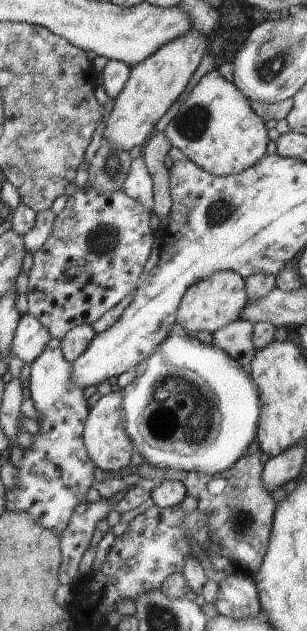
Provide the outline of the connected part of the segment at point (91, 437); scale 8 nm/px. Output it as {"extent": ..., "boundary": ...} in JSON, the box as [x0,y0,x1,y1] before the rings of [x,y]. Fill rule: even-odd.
{"extent":[83,391,136,475],"boundary":[[[121,391],[111,392],[101,397],[97,404],[90,408],[89,416],[85,419],[83,440],[87,454],[95,467],[99,467],[111,475],[127,468],[136,451],[134,442],[125,433],[125,424]]]}

